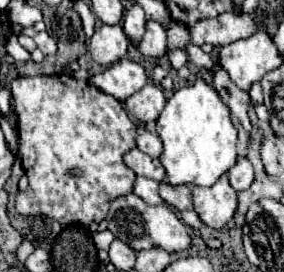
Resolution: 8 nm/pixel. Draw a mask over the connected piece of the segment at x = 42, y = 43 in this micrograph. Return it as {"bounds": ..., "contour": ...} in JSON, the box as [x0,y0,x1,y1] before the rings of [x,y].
{"bounds":[34,31,56,55],"contour":[[[44,31],[44,33],[36,33],[34,43],[36,43],[36,47],[38,47],[44,55],[52,55],[52,53],[56,53],[56,43],[54,43],[54,39],[52,39],[46,31]]]}

